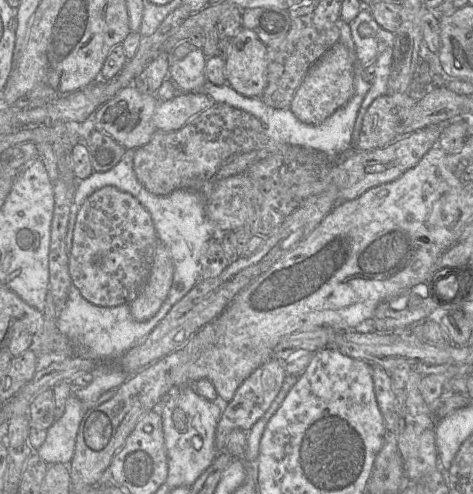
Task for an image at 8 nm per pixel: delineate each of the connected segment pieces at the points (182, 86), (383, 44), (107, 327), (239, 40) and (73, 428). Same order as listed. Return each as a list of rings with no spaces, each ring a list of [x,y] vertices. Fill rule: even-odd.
[[[195,47],[184,58],[170,63],[169,78],[174,82],[179,92],[201,91],[207,82],[206,60],[204,52]]]
[[[366,6],[360,10],[359,14],[349,25],[355,43],[357,59],[364,69],[369,66],[375,67],[370,90],[361,104],[354,125],[352,145],[355,145],[359,139],[363,118],[367,109],[377,97],[388,93],[388,77],[392,64],[395,37],[393,38],[391,32],[382,28],[376,22],[370,9]],[[362,23],[368,23],[374,30],[375,35],[362,37],[358,31]]]
[[[73,284],[56,321],[59,332],[69,341],[71,354],[99,363],[116,361],[127,351],[141,344],[158,323],[157,319],[144,322],[134,320],[128,304],[115,307],[94,305],[81,295]]]
[[[242,27],[230,38],[230,50],[225,58],[226,84],[243,96],[260,98],[266,76],[266,45],[253,30]]]
[[[71,394],[62,417],[46,430],[46,439],[35,453],[49,465],[62,463],[69,466],[79,425],[86,411],[87,406]]]

